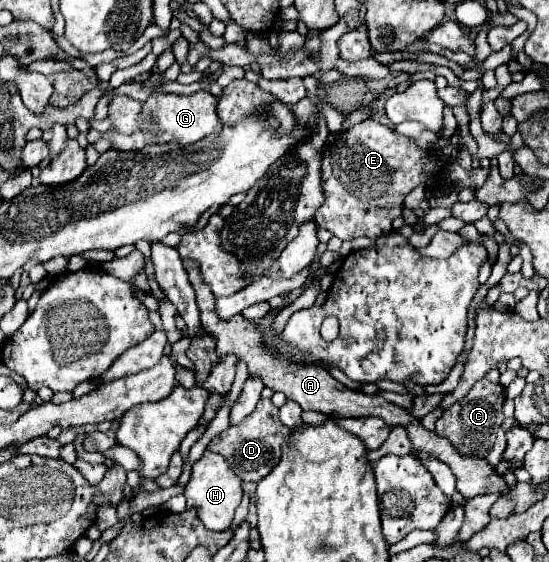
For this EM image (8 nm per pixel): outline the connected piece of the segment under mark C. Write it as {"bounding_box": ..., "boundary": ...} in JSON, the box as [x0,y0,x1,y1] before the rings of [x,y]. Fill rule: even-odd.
{"bounding_box":[437,378,505,458],"boundary":[[[487,378],[475,382],[475,386],[469,390],[465,398],[457,400],[441,414],[441,418],[437,420],[437,434],[441,438],[447,438],[459,454],[485,458],[485,454],[493,448],[497,430],[503,422],[501,414],[503,400],[505,400],[505,390],[499,384],[493,384]]]}

